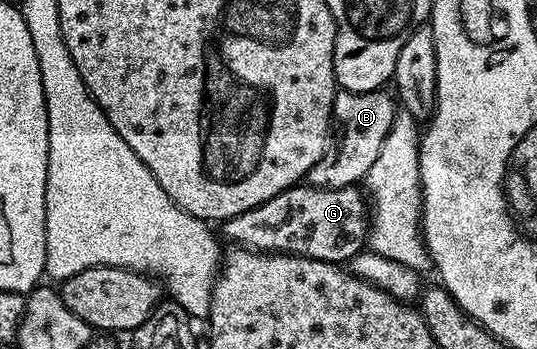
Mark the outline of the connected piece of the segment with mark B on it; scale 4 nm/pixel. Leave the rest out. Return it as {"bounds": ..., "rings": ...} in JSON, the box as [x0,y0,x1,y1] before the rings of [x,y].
{"bounds":[306,91,397,188],"rings":[[[336,91],[331,111],[334,128],[329,151],[307,171],[306,183],[317,188],[349,188],[366,181],[373,162],[377,162],[377,154],[381,154],[381,146],[385,146],[396,111],[397,100],[390,91]]]}

